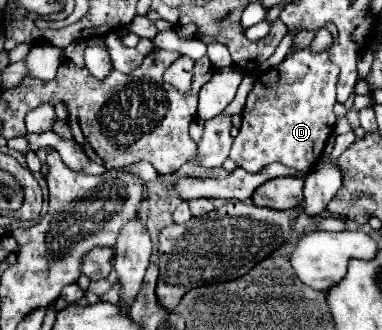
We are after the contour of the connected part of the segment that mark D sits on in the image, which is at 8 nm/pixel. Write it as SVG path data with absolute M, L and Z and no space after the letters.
M312 47L294 49L278 67L266 71L252 87L244 111L242 111L242 127L234 139L230 157L248 173L258 173L262 167L270 163L282 163L296 171L308 173L322 157L328 137L334 133L336 115L332 111L336 103L336 83L338 69L328 61L328 51L314 53Z

